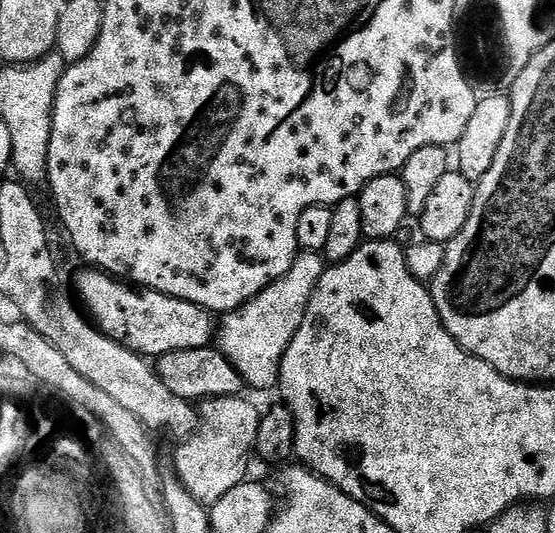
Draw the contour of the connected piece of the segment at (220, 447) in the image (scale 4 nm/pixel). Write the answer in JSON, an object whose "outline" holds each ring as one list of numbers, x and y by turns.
{"outline":[[243,395,210,398,199,407,198,428,184,440,175,453,174,472,196,500,211,507,224,494,246,482,249,455,254,452,262,410]]}

